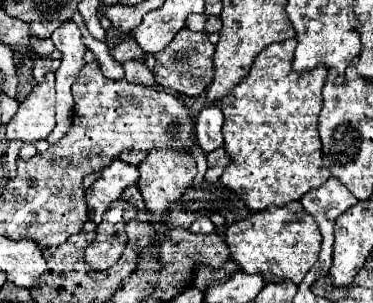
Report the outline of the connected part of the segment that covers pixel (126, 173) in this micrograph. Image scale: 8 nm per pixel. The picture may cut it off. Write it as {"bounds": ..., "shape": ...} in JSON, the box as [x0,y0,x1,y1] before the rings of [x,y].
{"bounds":[86,159,138,225],"shape":[[[116,159],[112,165],[102,169],[102,175],[94,185],[86,191],[86,201],[88,201],[88,213],[90,221],[96,225],[102,221],[104,211],[110,207],[112,201],[120,199],[120,195],[130,187],[138,183],[138,167],[124,163]]]}

